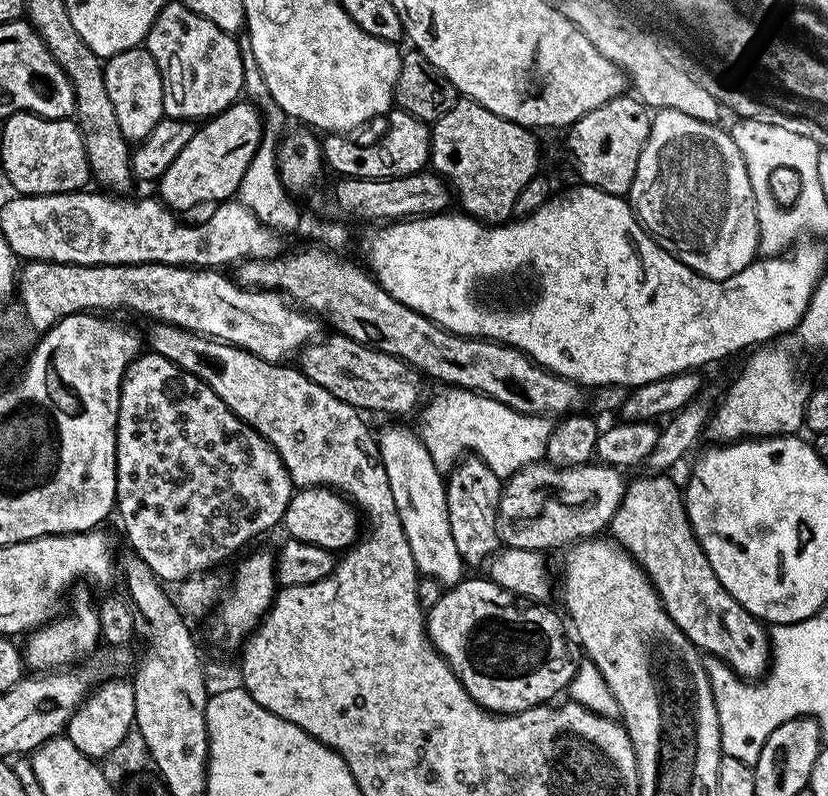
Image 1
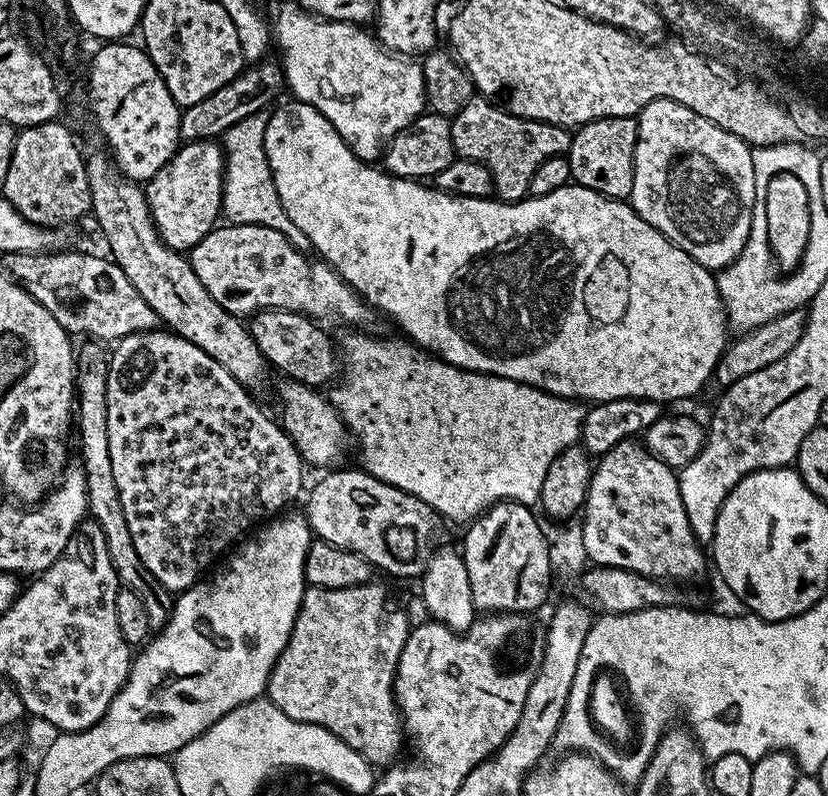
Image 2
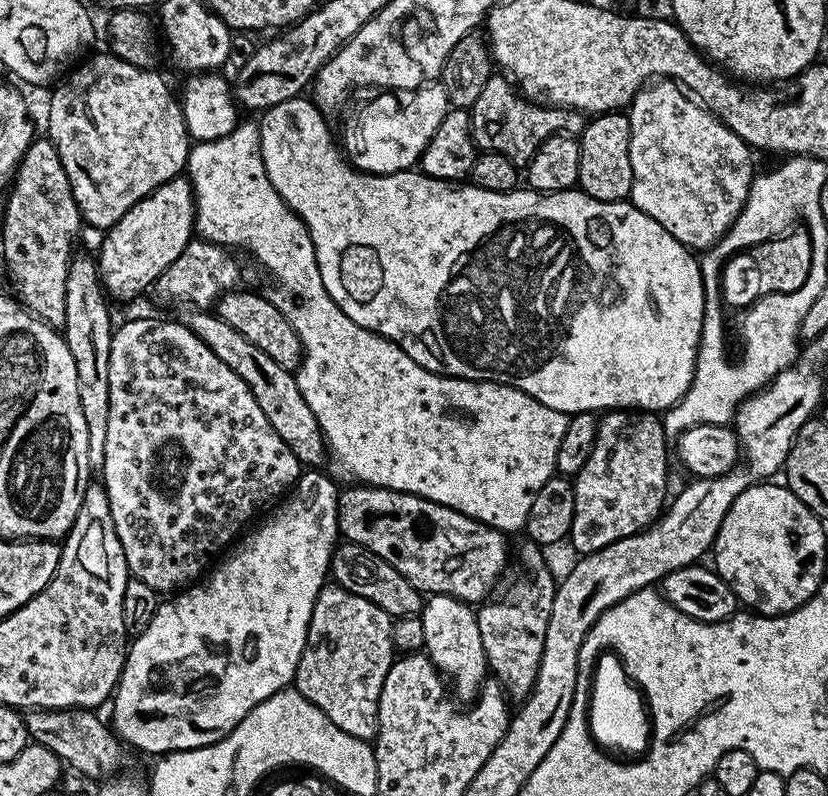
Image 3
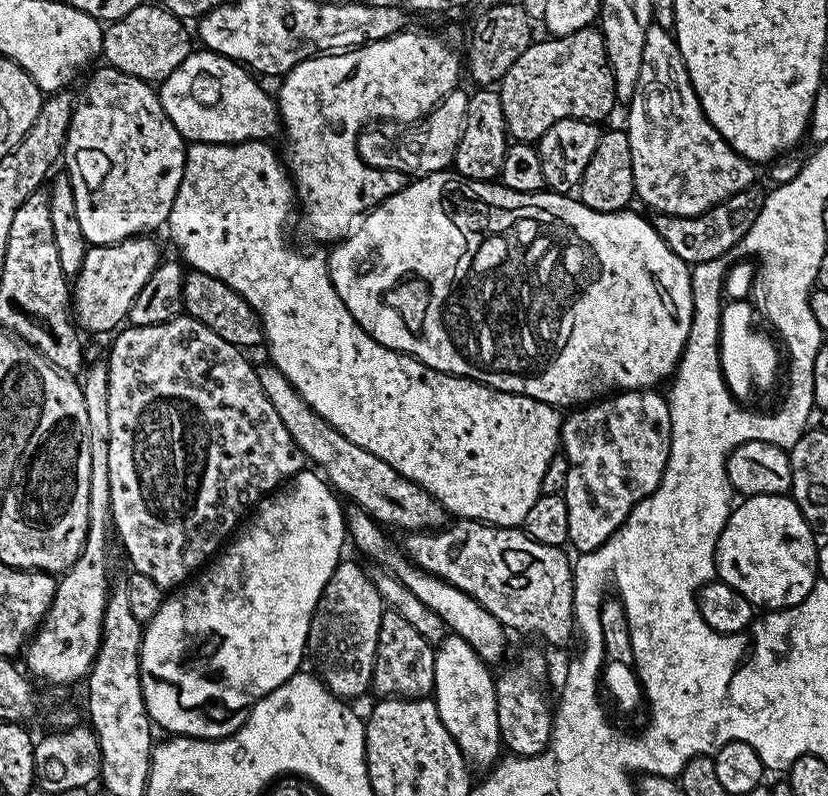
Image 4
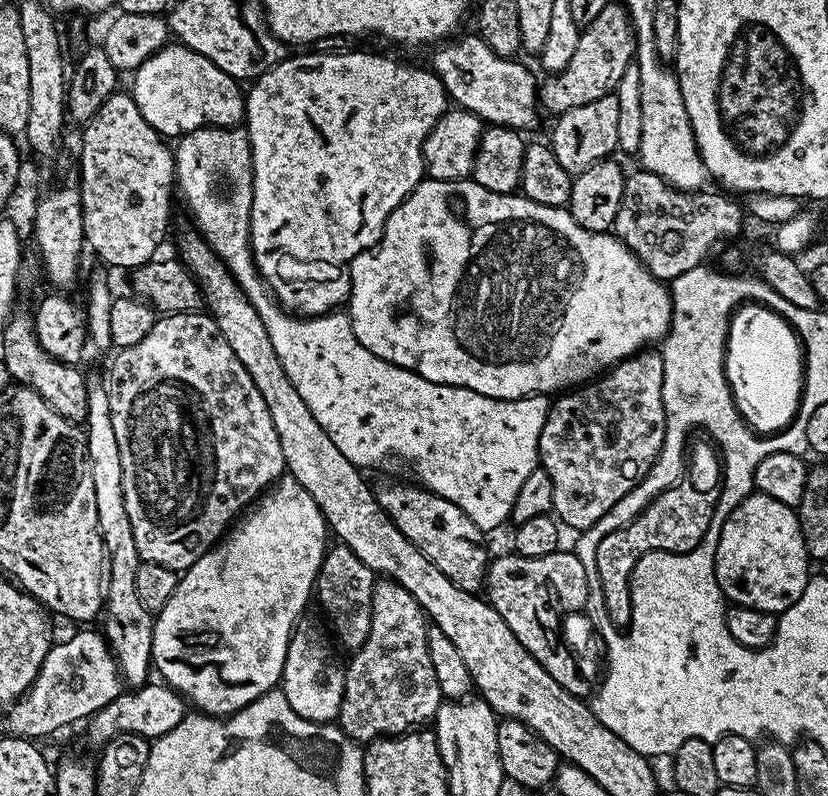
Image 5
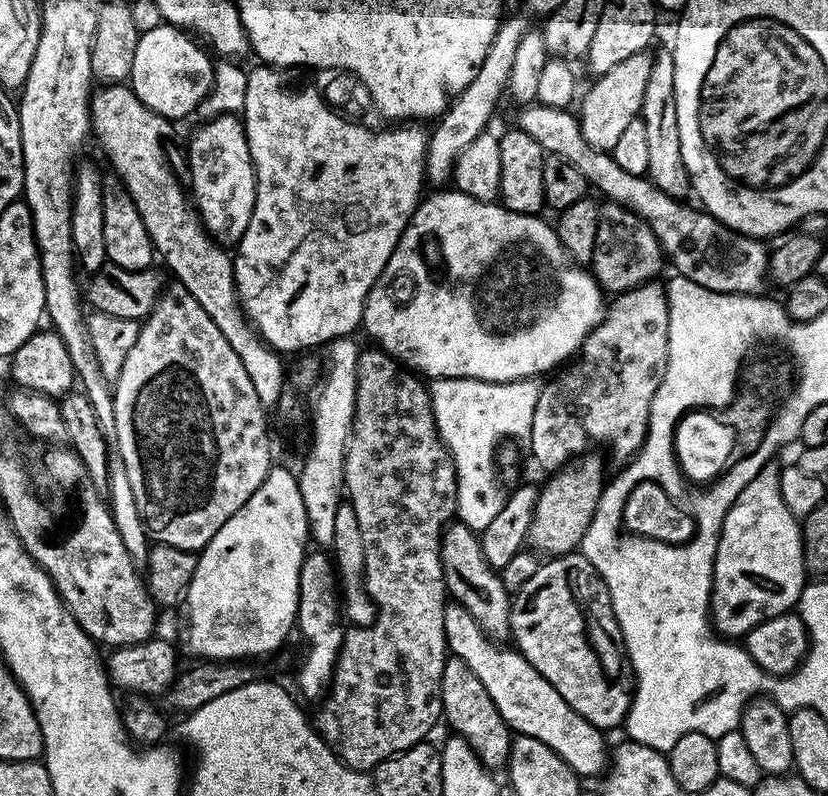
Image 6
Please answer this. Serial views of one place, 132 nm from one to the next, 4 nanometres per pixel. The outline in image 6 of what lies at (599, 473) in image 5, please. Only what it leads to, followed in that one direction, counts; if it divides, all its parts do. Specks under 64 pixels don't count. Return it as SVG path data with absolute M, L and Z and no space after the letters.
M649 282L647 284L640 284L628 292L621 292L613 300L616 301L613 304L611 301L610 307L604 313L603 320L600 321L600 325L594 330L590 330L588 337L584 339L584 344L580 347L578 358L565 363L551 377L553 380L541 387L538 394L538 406L534 406L534 422L532 423L527 443L529 445L532 444L532 456L536 459L538 467L545 468L545 473L559 472L568 461L575 460L577 456L591 453L593 450L600 450L603 444L612 451L614 459L620 460L619 462L627 462L639 453L640 448L644 445L644 439L648 436L650 402L654 402L654 390L658 390L658 386L662 386L662 378L666 374L666 366L668 365L668 293L663 283Z

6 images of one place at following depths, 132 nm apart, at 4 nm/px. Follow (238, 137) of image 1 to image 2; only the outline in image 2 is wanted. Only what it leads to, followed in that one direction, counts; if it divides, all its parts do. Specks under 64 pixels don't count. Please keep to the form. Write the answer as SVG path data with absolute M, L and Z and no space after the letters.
M193 140L185 143L176 149L176 153L170 158L170 162L166 166L162 166L162 170L158 170L158 174L154 174L154 178L147 181L146 195L148 197L148 210L152 215L152 221L156 224L156 229L164 244L176 252L187 253L198 242L202 242L202 238L206 238L206 234L217 227L218 221L222 216L220 203L222 202L222 194L224 193L224 149L216 140Z

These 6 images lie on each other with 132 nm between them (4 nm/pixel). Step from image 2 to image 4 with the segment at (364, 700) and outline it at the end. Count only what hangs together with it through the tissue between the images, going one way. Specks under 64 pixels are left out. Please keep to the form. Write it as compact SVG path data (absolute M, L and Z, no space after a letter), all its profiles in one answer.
M341 559L336 565L334 574L330 574L330 582L326 582L324 593L318 598L308 631L307 651L311 659L312 656L316 659L316 664L320 667L318 675L332 695L352 698L348 696L360 696L364 691L366 693L369 691L378 646L378 626L382 626L385 611L384 599L380 597L378 590L372 584L369 573L367 571L364 573L352 560Z

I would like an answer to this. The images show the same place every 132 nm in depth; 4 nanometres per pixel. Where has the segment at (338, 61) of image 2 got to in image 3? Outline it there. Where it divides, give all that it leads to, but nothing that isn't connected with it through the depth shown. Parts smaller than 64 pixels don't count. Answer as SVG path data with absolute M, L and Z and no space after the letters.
M433 82L415 89L405 100L408 101L400 105L376 104L369 112L360 112L345 122L342 148L353 168L361 172L371 172L373 176L389 176L395 172L407 172L419 165L420 156L426 150L430 138L434 138L438 126L442 126L442 118L446 118L450 107L448 95L443 84Z

